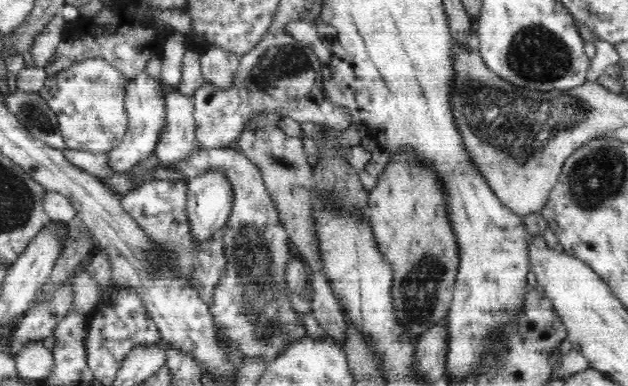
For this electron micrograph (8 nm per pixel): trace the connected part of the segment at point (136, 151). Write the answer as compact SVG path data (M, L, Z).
M145 70L141 75L129 80L126 86L124 107L128 116L128 129L119 146L109 150L109 167L113 172L125 172L134 170L135 164L147 160L155 152L157 140L161 138L161 132L165 130L167 117L165 117L165 87L156 78L151 78Z

